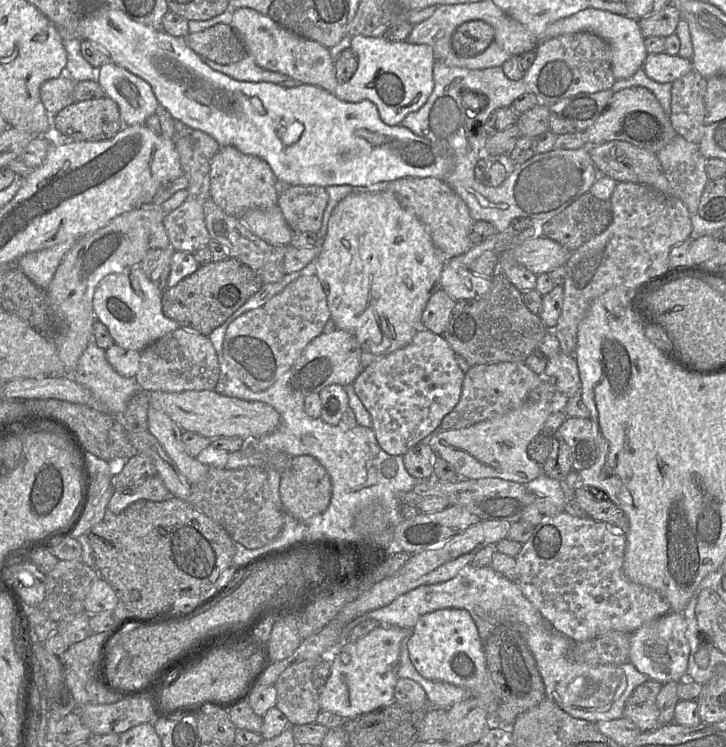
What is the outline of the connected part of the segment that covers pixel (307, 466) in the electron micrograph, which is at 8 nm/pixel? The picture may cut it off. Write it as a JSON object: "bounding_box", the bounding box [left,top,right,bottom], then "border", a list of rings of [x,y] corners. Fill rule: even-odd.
{"bounding_box":[280,456,332,523],"border":[[[312,456],[292,457],[289,466],[280,473],[280,499],[284,509],[298,521],[305,523],[322,514],[332,497],[332,483],[327,470]]]}

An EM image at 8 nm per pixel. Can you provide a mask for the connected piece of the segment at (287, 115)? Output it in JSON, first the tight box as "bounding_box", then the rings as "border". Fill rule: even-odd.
{"bounding_box":[78,3,453,187],"border":[[[100,3],[94,10],[87,13],[78,26],[79,39],[95,43],[109,56],[110,61],[124,67],[133,74],[145,80],[152,88],[159,104],[166,108],[171,116],[184,125],[205,132],[213,137],[220,147],[233,146],[240,152],[256,156],[269,164],[276,179],[285,185],[322,186],[348,184],[354,187],[369,187],[383,181],[394,181],[405,177],[435,177],[445,180],[453,168],[453,156],[446,148],[437,145],[429,139],[419,136],[407,127],[400,125],[387,125],[380,118],[377,106],[370,100],[353,103],[337,98],[331,92],[312,84],[302,83],[299,86],[283,87],[271,82],[246,82],[235,80],[228,75],[210,68],[191,48],[187,46],[182,37],[168,34],[163,29],[157,30],[150,26],[140,24],[129,18],[126,14],[106,3]]]}

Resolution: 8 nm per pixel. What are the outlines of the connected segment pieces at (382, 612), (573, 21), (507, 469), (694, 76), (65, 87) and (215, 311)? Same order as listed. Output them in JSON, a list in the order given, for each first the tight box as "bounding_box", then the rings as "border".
[{"bounding_box":[364,564,649,723],"border":[[[471,564],[466,565],[463,567],[455,577],[452,579],[438,583],[438,584],[431,584],[431,585],[423,585],[419,586],[401,596],[396,598],[392,603],[389,605],[372,610],[364,615],[366,615],[366,620],[372,619],[378,621],[382,626],[397,626],[400,628],[406,628],[406,629],[412,629],[414,625],[417,623],[419,618],[427,613],[434,612],[436,610],[441,610],[441,609],[464,609],[470,613],[472,616],[475,625],[478,629],[480,639],[483,643],[484,646],[484,651],[485,651],[485,642],[489,638],[489,636],[493,633],[494,629],[499,627],[499,626],[505,626],[508,628],[511,628],[515,631],[517,631],[522,638],[525,640],[527,646],[529,647],[530,651],[532,652],[538,671],[542,677],[545,691],[546,691],[546,697],[550,700],[552,700],[554,703],[556,703],[563,711],[571,715],[572,717],[578,718],[578,719],[583,719],[586,721],[589,721],[591,723],[596,723],[599,721],[610,721],[614,719],[619,719],[623,717],[623,710],[625,707],[625,704],[632,694],[632,692],[641,684],[645,683],[646,681],[649,680],[649,678],[639,672],[631,663],[624,663],[621,665],[588,665],[588,664],[581,664],[581,663],[574,663],[571,662],[570,660],[567,659],[567,652],[570,649],[571,645],[574,643],[572,642],[567,636],[561,634],[560,632],[556,631],[555,629],[552,628],[552,626],[542,617],[542,615],[539,613],[539,611],[531,604],[531,602],[523,595],[520,587],[516,582],[510,581],[501,574],[497,573],[496,571],[493,570],[491,566],[485,566],[485,567],[474,567]]]},{"bounding_box":[544,7,649,80],"border":[[[591,7],[551,23],[545,30],[544,40],[583,31],[594,33],[609,43],[612,51],[612,71],[616,80],[632,77],[643,67],[649,55],[644,44],[645,38],[642,35],[639,20]]]},{"bounding_box":[429,399,551,484],"border":[[[527,399],[521,407],[504,415],[466,428],[440,431],[432,437],[429,445],[454,468],[460,478],[500,478],[527,484],[543,473],[542,466],[528,456],[527,447],[541,434],[551,414],[551,402],[528,402]]]},{"bounding_box":[670,70,707,144],"border":[[[691,70],[672,84],[670,120],[678,135],[699,144],[704,134],[707,78]]]},{"bounding_box":[40,68,75,115],"border":[[[66,68],[58,78],[45,81],[40,87],[41,102],[50,115],[56,115],[74,103],[72,92],[75,81],[68,76]]]},{"bounding_box":[162,258,264,336],"border":[[[228,258],[200,266],[193,274],[162,293],[163,313],[186,329],[209,336],[254,296],[264,283],[246,264]]]}]

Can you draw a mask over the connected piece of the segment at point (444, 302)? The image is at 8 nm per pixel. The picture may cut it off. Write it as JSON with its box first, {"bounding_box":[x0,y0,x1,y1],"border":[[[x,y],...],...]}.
{"bounding_box":[421,289,456,335],"border":[[[443,289],[436,291],[428,300],[422,313],[421,327],[442,335],[446,330],[456,301]]]}

